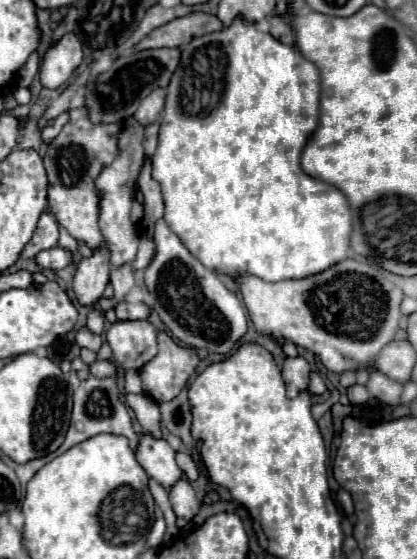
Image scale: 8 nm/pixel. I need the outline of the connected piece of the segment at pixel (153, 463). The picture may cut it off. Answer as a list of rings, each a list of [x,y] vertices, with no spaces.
[[[144,432],[136,448],[138,464],[160,482],[166,490],[182,476],[182,470],[174,462],[174,450],[164,438],[154,438],[150,432]]]

